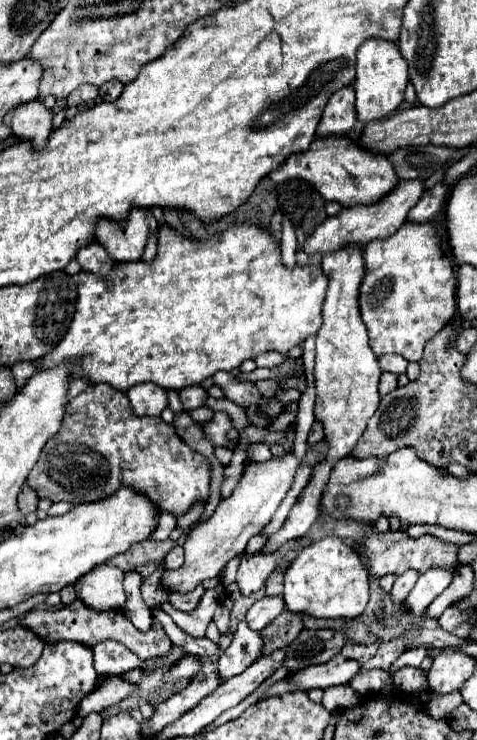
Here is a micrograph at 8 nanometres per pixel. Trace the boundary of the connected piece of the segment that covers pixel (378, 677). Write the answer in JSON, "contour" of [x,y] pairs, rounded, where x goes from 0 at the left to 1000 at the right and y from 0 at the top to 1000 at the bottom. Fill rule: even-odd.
{"contour":[[[778,904],[778,907],[753,907],[744,915],[736,915],[727,926],[761,942],[778,942],[778,936],[795,936],[799,928],[807,928],[811,923],[824,923],[824,912],[816,907]]]}

